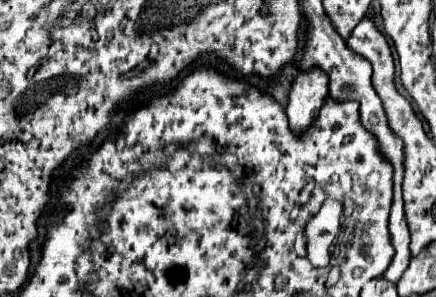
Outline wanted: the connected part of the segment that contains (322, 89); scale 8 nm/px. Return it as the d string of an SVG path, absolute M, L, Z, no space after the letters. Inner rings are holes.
M321 69L299 73L293 79L287 103L287 117L293 133L303 133L311 125L327 93L329 93L329 77L325 77L325 71Z

